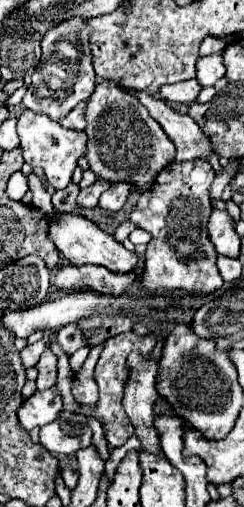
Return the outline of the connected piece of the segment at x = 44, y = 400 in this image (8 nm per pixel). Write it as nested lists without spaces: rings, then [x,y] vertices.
[[[56,386],[48,390],[36,390],[30,398],[22,402],[18,408],[18,422],[24,430],[32,430],[44,426],[58,418],[62,412],[62,396]]]

